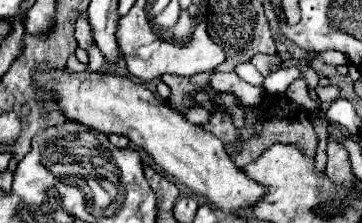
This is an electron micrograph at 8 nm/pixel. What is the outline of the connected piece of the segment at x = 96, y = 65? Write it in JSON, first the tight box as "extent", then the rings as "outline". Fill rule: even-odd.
{"extent":[86,45,104,71],"outline":[[[96,45],[90,47],[90,51],[86,51],[88,57],[90,57],[90,63],[88,63],[88,71],[100,71],[102,65],[104,65],[104,55],[100,53],[100,49]]]}

